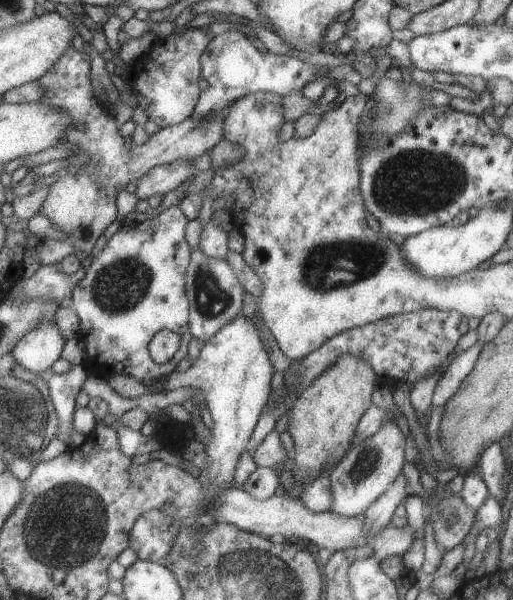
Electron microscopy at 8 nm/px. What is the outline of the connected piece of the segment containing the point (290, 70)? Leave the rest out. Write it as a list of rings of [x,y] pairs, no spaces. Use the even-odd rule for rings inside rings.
[[[226,31],[214,35],[200,54],[200,67],[200,75],[207,81],[208,87],[199,93],[196,105],[194,106],[192,116],[196,121],[200,121],[198,117],[210,115],[212,111],[218,111],[222,109],[224,105],[229,105],[235,99],[240,99],[240,97],[244,97],[249,93],[272,91],[279,96],[290,95],[293,93],[292,91],[300,90],[307,83],[314,81],[318,75],[320,75],[318,66],[304,63],[304,61],[300,61],[300,59],[296,57],[291,57],[289,54],[274,55],[268,50],[266,53],[258,51],[258,49],[252,45],[251,41],[238,31]]]

